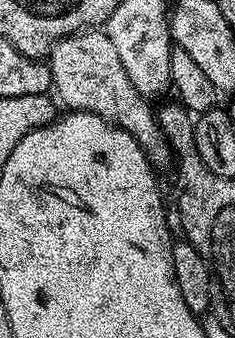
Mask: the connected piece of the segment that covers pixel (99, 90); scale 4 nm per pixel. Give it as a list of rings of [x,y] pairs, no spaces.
[[[81,30],[64,36],[48,53],[46,63],[48,69],[52,71],[52,88],[55,95],[61,101],[64,99],[68,103],[69,109],[94,112],[103,116],[105,120],[119,125],[136,139],[138,146],[142,146],[142,150],[149,162],[152,163],[153,169],[161,170],[160,168],[166,167],[167,164],[169,167],[173,163],[172,148],[163,132],[160,131],[157,113],[154,108],[148,105],[151,103],[136,89],[134,82],[130,82],[130,74],[126,74],[126,66],[122,66],[122,58],[118,58],[118,50],[114,47],[114,42],[110,42],[110,38],[104,31]]]

